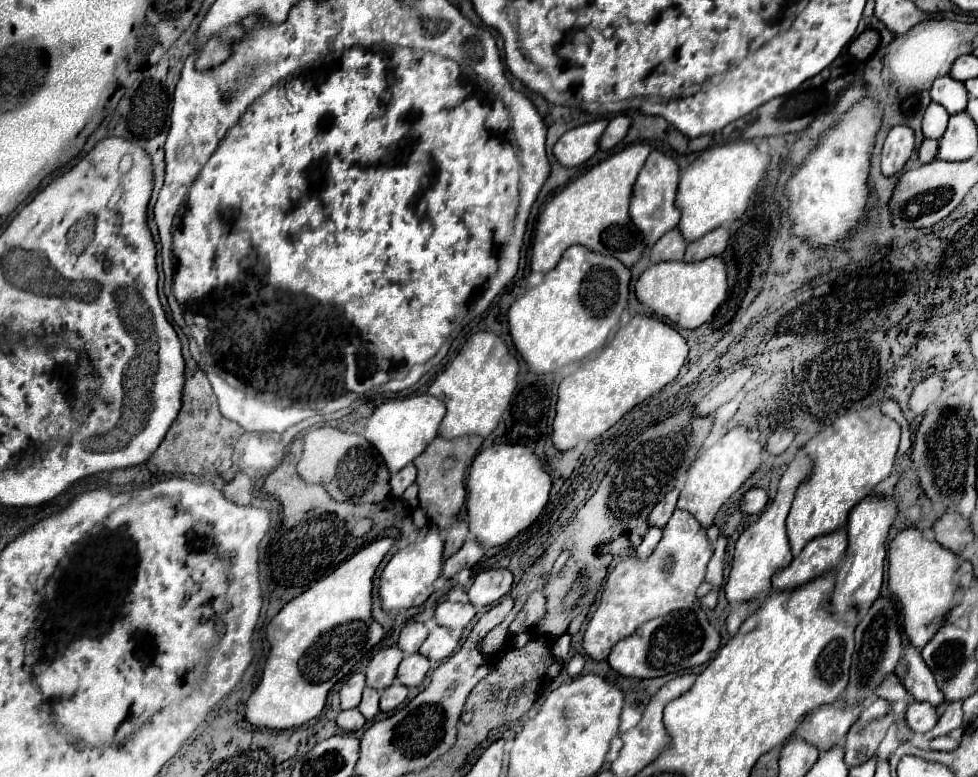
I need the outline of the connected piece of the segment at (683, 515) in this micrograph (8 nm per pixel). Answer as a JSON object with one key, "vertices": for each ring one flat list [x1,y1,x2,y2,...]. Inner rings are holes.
{"vertices":[[675,510,671,520,667,522,667,526,663,528,661,542,657,544,657,548,653,550,653,554,647,560,639,560,635,554,627,556,609,574,609,582,605,584,605,590,603,590,603,596,601,596,601,604,599,604,597,612,593,614,593,618,589,620,585,636,583,636,583,648,585,648,587,656,591,660,597,660,597,662,607,660,611,648,621,638,633,634,635,628,639,628,641,624,645,624,645,622,649,622,649,620,653,620,657,616,665,616,665,610,677,610,677,608,669,608,669,606,691,606,693,608,697,604,695,590,705,580,705,570,707,570,707,564,709,564,711,556,713,556,713,542,709,542,707,534,705,534,705,528,701,528,701,524,689,512],[667,556,673,556,673,560,675,560,671,572,663,572,663,562,665,562]]}

